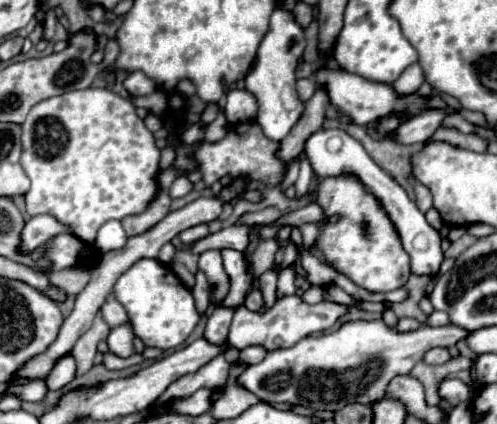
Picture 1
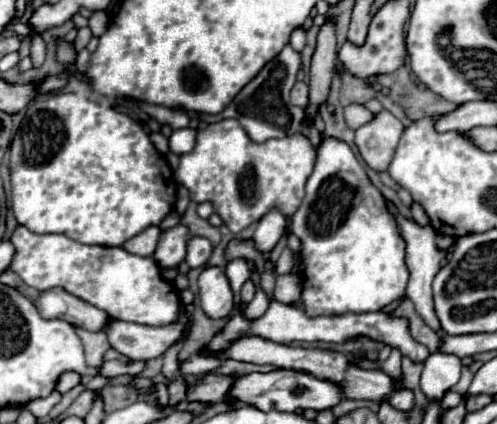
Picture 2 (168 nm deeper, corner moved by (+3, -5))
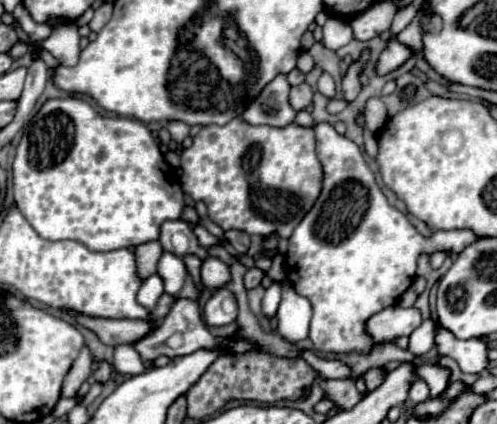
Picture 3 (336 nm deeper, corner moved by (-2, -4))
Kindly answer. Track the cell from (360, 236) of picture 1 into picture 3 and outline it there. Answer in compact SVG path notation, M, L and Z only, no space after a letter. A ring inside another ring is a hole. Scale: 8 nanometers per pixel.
M328 122L314 124L316 132L316 152L324 166L324 188L312 210L302 218L302 222L294 228L288 238L286 250L286 276L292 282L294 290L308 298L314 314L310 322L310 340L314 342L314 350L318 352L334 352L334 354L362 354L368 356L374 340L366 330L362 330L370 316L380 310L398 304L398 298L412 286L416 276L416 260L422 254L434 254L438 250L444 252L462 252L466 244L472 244L480 236L470 230L438 230L432 236L422 236L394 206L388 204L386 196L378 188L374 180L374 172L364 162L360 148L348 140L346 136L336 134L336 130Z

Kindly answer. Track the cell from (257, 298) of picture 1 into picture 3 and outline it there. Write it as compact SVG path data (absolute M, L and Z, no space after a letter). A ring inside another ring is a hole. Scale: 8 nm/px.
M248 268L246 274L244 274L244 286L246 286L248 290L250 290L250 288L256 288L256 286L260 286L262 278L264 278L264 272L262 272L260 268Z

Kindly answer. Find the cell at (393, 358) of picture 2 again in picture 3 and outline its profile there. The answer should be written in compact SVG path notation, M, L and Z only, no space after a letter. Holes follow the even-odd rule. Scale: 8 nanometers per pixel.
M417 379L416 382L412 384L412 388L410 388L410 400L416 404L416 402L426 400L429 396L430 390L428 384L426 384L422 379Z

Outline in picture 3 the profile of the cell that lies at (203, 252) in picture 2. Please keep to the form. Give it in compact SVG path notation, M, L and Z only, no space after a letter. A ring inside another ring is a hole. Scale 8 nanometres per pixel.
M206 258L202 262L202 282L208 290L218 290L222 286L226 286L232 280L230 270L224 262L220 262L218 258Z

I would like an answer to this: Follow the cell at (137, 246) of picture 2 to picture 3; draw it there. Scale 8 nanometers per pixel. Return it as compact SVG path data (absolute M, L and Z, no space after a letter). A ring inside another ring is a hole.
M146 242L136 248L136 272L142 280L156 272L160 256L162 256L162 246L158 242Z

